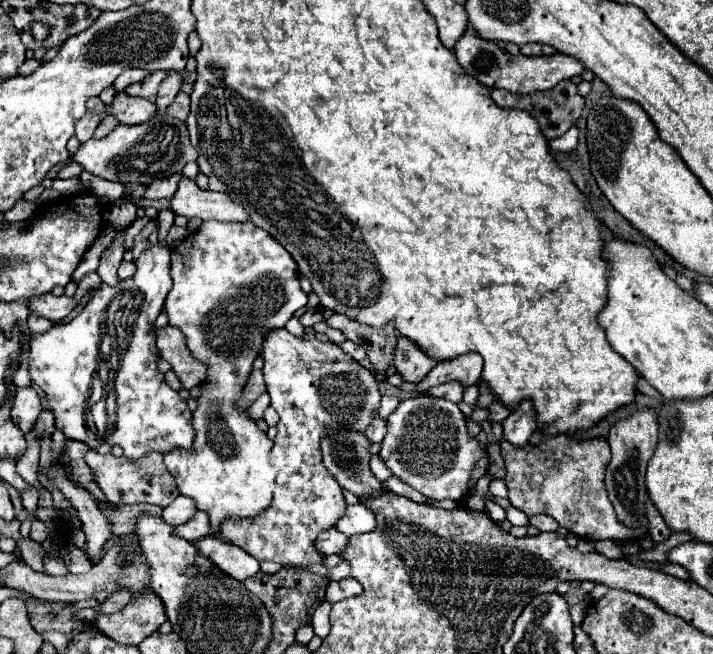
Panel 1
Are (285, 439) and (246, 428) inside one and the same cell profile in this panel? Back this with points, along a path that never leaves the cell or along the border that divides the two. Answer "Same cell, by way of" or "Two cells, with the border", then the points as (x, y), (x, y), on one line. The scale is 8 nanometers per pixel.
Two cells, with the border (258, 514), (269, 508), (273, 496), (273, 487), (275, 487), (274, 480), (277, 476), (277, 468), (271, 455), (273, 441)

